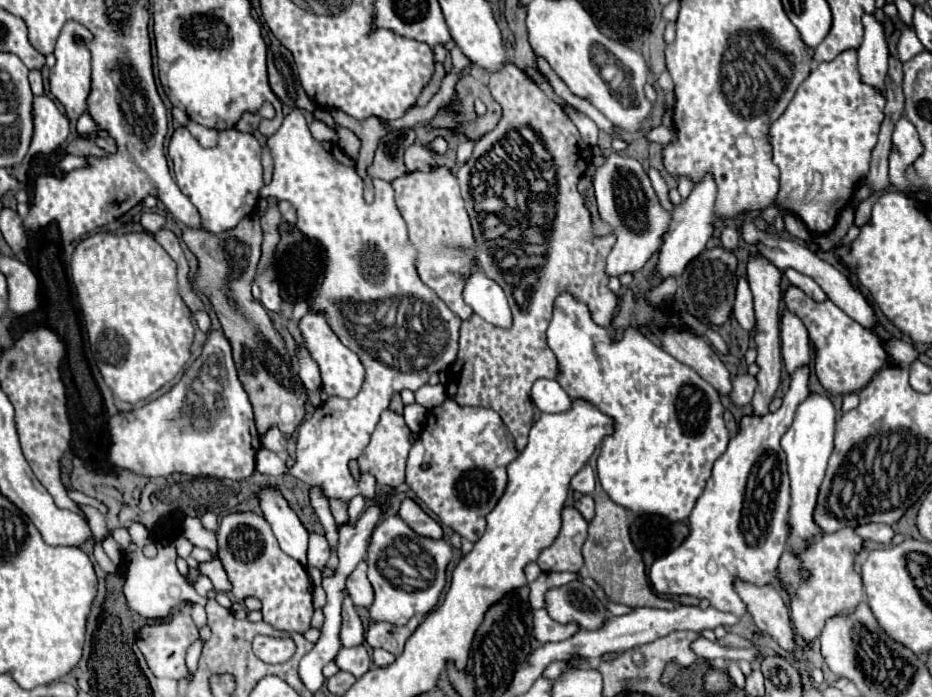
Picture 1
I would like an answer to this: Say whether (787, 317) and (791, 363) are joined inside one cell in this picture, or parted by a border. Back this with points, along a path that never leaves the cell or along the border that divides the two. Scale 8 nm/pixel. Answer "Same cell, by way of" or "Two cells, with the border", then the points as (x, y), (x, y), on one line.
Same cell, by way of (801, 342), (799, 358)

